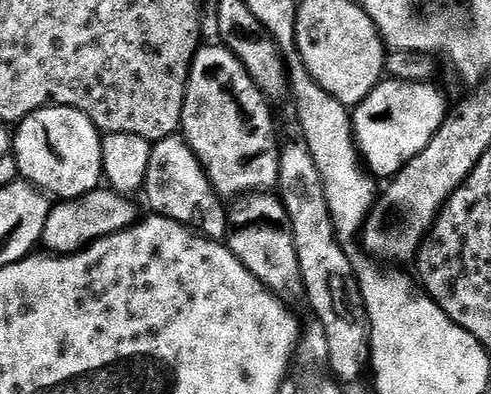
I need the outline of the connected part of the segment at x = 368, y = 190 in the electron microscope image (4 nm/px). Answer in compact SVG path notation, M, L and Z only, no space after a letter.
M301 62L289 67L288 78L298 120L306 136L305 143L320 174L322 196L329 208L335 236L346 257L349 258L356 278L359 279L362 277L362 266L368 266L372 262L372 258L363 251L359 236L366 219L370 217L375 207L374 200L376 198L377 201L378 198L377 181L364 169L349 109L327 93Z

